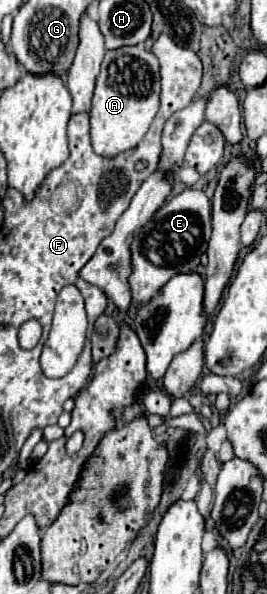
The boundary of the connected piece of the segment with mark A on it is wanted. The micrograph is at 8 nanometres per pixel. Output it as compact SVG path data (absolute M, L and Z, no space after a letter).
M143 46L107 50L91 104L91 146L101 156L125 152L145 136L159 110L159 62Z

